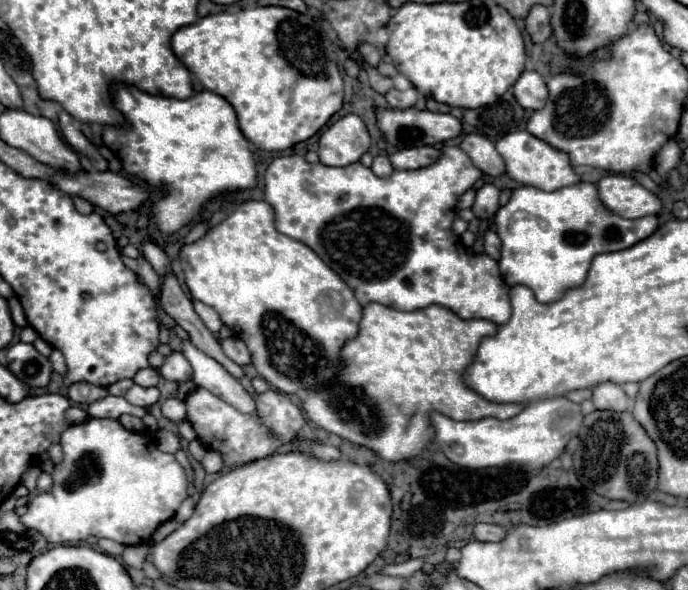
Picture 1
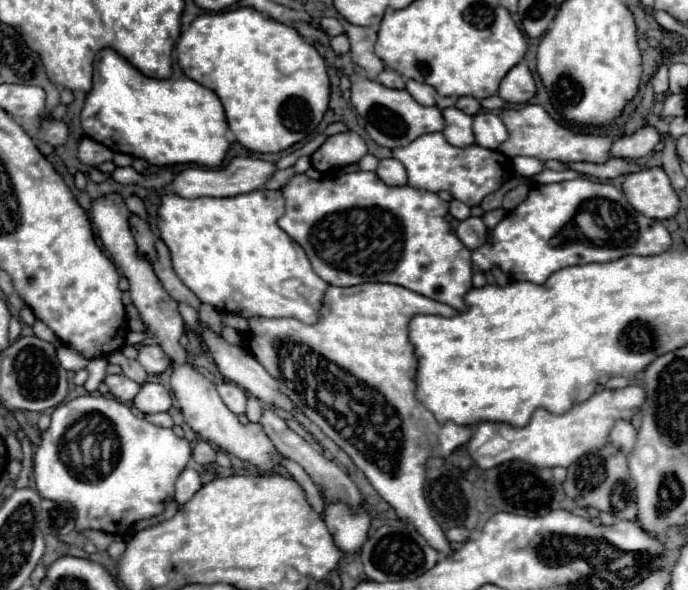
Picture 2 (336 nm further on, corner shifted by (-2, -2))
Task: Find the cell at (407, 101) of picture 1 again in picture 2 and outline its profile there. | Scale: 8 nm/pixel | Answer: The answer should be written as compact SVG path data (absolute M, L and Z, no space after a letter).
M382 71L378 75L378 83L382 83L384 87L390 87L390 89L404 89L404 79L394 71Z

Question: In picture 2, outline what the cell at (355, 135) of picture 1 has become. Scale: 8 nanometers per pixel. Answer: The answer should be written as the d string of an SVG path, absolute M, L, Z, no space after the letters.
M354 131L338 133L328 137L324 145L312 155L312 165L322 173L332 169L342 169L346 165L358 163L358 159L364 157L366 151L368 151L366 143L358 133Z

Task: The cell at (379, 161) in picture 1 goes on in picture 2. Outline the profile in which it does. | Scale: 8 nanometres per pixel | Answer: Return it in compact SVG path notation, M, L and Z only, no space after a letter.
M382 159L376 175L386 183L386 185L406 185L406 169L398 159Z

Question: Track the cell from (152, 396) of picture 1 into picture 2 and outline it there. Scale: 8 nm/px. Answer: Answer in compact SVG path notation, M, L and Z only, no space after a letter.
M106 375L106 385L110 387L110 393L118 399L118 401L122 401L122 403L130 403L136 395L138 395L138 391L140 391L140 387L142 385L138 385L138 383L134 383L132 379L126 379L124 375Z

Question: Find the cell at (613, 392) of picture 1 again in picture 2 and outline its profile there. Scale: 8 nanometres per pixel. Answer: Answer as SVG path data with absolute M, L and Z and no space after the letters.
M618 419L618 421L614 423L612 431L610 431L610 441L612 441L618 449L630 453L632 447L634 447L634 443L636 443L636 429L634 429L634 425L632 425L630 421Z

